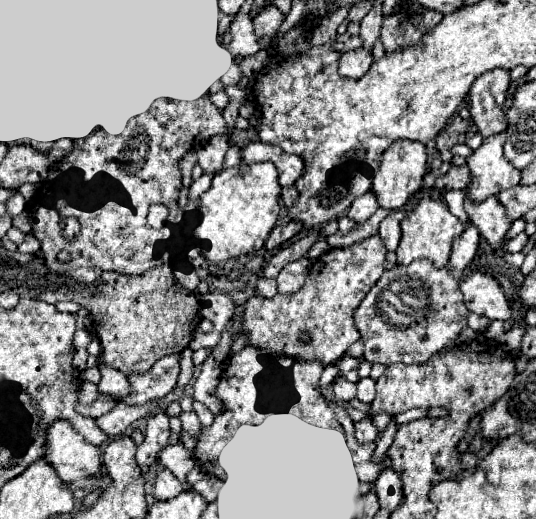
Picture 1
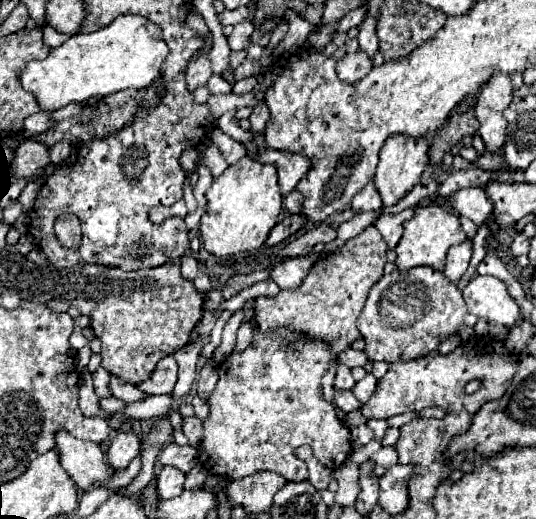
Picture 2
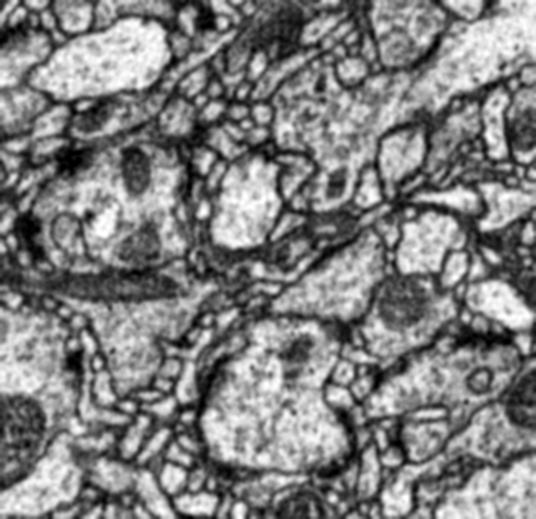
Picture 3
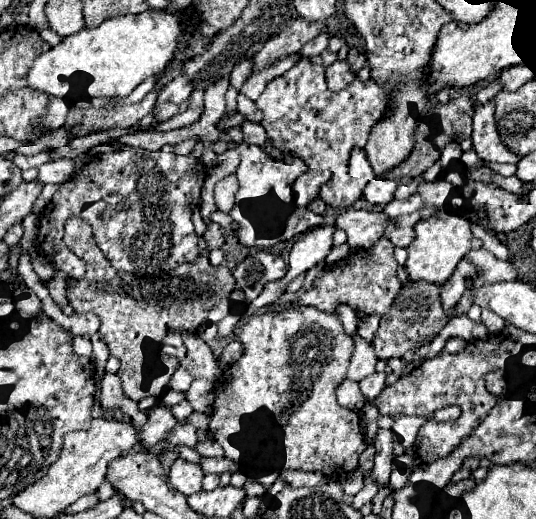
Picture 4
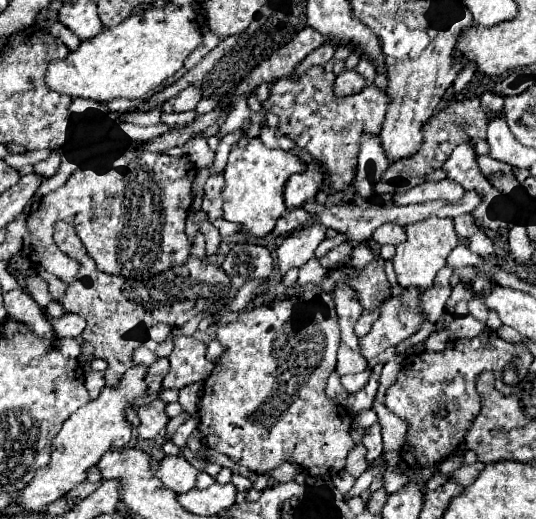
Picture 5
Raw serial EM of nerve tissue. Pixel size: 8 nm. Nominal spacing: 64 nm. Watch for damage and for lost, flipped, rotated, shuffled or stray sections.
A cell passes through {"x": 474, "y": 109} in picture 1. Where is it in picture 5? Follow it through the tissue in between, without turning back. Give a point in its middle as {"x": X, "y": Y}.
{"x": 503, "y": 147}

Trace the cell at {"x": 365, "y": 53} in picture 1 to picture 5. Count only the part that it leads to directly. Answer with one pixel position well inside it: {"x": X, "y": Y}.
{"x": 349, "y": 82}

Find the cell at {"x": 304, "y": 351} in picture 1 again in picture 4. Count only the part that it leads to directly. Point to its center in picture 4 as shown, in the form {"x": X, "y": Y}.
{"x": 368, "y": 280}

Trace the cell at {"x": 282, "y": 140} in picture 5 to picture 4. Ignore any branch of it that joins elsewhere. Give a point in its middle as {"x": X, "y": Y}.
{"x": 253, "y": 134}

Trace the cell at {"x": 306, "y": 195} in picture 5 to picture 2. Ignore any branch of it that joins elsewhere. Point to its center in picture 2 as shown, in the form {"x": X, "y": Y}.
{"x": 292, "y": 168}

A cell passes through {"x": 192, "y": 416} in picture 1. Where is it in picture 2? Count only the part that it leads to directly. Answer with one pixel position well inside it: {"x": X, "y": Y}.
{"x": 192, "y": 427}

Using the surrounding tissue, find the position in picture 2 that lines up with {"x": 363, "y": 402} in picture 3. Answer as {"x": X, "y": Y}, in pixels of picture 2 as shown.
{"x": 363, "y": 402}

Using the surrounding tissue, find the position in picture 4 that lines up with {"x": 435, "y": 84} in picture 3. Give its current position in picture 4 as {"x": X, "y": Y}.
{"x": 423, "y": 83}

